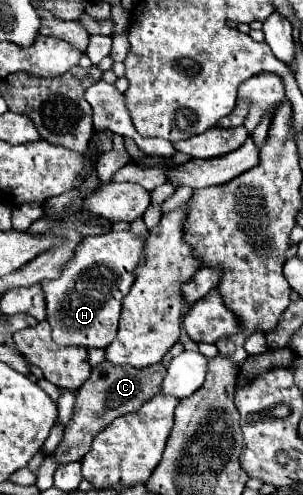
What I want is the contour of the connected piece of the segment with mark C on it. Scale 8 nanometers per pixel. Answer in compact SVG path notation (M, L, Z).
M103 361L99 367L91 371L91 377L77 389L77 403L73 419L69 421L63 441L55 449L53 457L57 459L57 465L81 461L83 455L91 449L93 437L103 431L107 425L111 425L117 417L123 417L127 413L137 411L145 401L155 397L161 389L161 381L165 377L163 363L151 365L151 367L131 367L131 365L113 365L109 361Z

